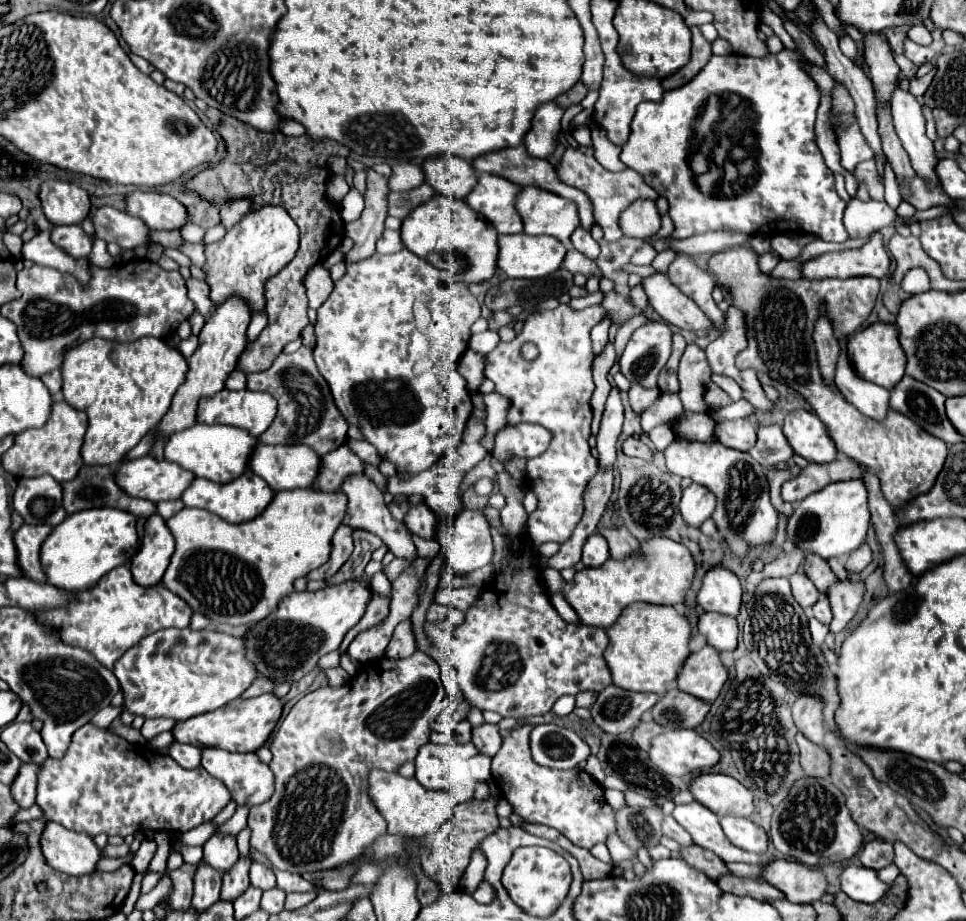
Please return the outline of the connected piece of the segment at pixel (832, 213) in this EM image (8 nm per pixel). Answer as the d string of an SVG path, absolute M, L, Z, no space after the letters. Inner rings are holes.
M783 49L775 55L767 55L763 59L753 59L747 55L713 55L709 63L691 79L689 83L665 91L661 103L645 101L637 107L637 115L631 121L631 135L627 143L623 145L621 151L621 161L643 173L645 181L663 197L669 201L669 215L675 223L675 231L653 243L655 249L667 251L669 243L673 239L687 239L699 233L707 233L709 229L721 229L721 227L731 227L735 231L745 231L751 235L779 235L789 231L805 231L813 233L823 241L847 241L849 233L843 225L843 211L845 211L845 201L837 195L835 183L833 183L833 171L825 165L825 159L815 143L815 113L819 107L819 89L817 83L803 71L801 63L803 53L793 53L789 49ZM729 99L737 99L729 113L735 113L735 129L739 133L737 139L737 151L733 155L733 163L739 163L741 171L749 171L753 175L753 167L757 167L757 179L745 187L745 191L737 191L737 195L731 197L715 197L715 195L705 195L699 191L693 179L693 171L689 171L689 139L693 139L693 123L701 113L701 107L705 103L711 103L719 109L725 105Z

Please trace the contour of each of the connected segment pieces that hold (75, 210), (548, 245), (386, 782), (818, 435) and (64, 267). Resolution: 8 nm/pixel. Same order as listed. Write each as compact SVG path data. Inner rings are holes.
M43 181L39 187L39 199L45 217L53 225L77 225L91 209L87 191L69 181Z
M499 235L499 269L511 279L539 279L557 271L567 247L551 235Z
M381 769L369 771L367 791L377 811L385 817L387 831L411 837L425 837L439 831L439 827L453 817L457 807L457 801L447 791L429 791L415 779L407 779L399 773L387 773Z
M805 409L791 411L785 417L783 433L793 451L811 463L829 463L837 459L837 447L821 419Z
M39 231L31 241L23 243L21 257L31 259L35 265L41 267L53 267L57 271L65 271L75 275L81 283L89 281L89 263L87 259L73 259L71 255L65 255L57 245L51 243L49 231Z

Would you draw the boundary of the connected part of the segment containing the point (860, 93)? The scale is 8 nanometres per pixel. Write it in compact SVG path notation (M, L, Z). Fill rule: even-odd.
M813 23L813 37L819 41L823 53L825 53L825 63L827 63L827 71L833 79L841 81L847 85L853 101L855 101L855 109L857 109L857 119L859 119L859 127L861 127L861 133L865 135L869 147L879 153L881 151L881 139L877 135L877 115L875 115L875 99L873 99L873 89L871 89L871 79L865 75L863 69L859 69L851 59L847 59L841 49L839 49L839 39L835 33L829 31L829 27L825 23Z

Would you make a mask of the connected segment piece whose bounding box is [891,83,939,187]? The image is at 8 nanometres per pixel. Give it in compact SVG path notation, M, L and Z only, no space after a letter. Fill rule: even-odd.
M899 83L891 95L891 111L895 131L903 143L903 149L909 153L913 169L921 175L929 187L939 183L935 173L935 149L931 139L925 135L925 117L921 103L909 91L903 91Z

